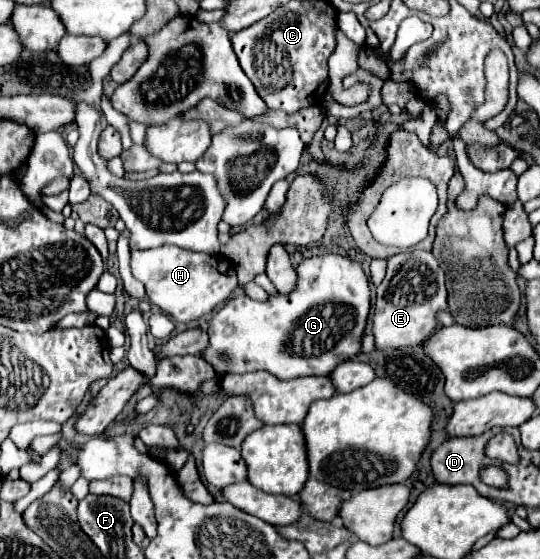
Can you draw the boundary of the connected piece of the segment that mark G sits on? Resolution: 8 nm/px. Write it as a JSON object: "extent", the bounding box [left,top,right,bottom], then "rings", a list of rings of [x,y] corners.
{"extent":[202,253,370,393],"rings":[[[334,253],[304,259],[298,265],[298,285],[290,295],[270,297],[266,303],[254,301],[248,295],[238,295],[228,299],[228,303],[210,321],[210,345],[204,353],[206,361],[214,367],[216,379],[202,385],[202,393],[218,393],[218,381],[224,373],[250,373],[250,371],[270,371],[278,379],[294,379],[302,375],[330,375],[332,369],[352,359],[360,353],[362,337],[366,329],[366,319],[370,313],[370,287],[360,263],[350,257],[340,257]]]}

